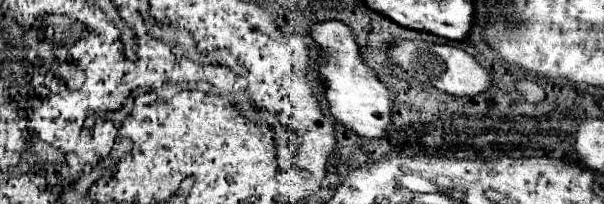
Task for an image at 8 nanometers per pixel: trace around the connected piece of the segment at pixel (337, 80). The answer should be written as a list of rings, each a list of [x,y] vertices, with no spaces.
[[[319,22],[309,28],[309,36],[321,50],[323,62],[319,64],[319,72],[325,78],[325,98],[329,102],[331,116],[341,122],[345,128],[353,130],[365,138],[379,138],[387,134],[391,126],[391,90],[385,88],[379,78],[373,74],[369,66],[363,64],[359,54],[359,46],[353,40],[351,28],[343,22]]]

